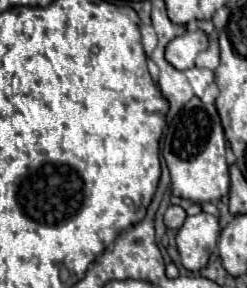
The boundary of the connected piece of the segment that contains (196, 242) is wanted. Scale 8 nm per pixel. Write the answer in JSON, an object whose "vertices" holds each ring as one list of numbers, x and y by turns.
{"vertices":[[196,214,188,216,176,234,176,246,182,258,182,266,190,272,198,272,208,264,210,254,216,250,220,224,216,216]]}

